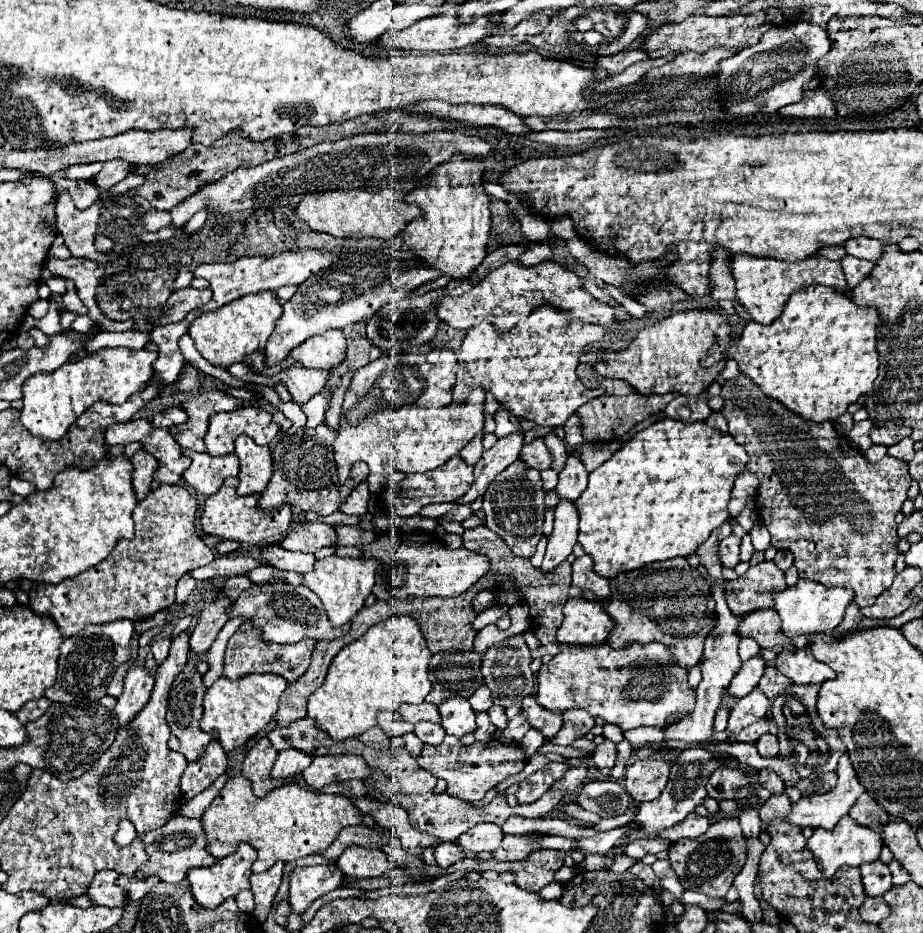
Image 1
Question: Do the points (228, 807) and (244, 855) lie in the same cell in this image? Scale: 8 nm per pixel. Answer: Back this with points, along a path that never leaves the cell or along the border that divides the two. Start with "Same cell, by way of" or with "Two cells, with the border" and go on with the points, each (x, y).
Two cells, with the border (216, 859), (232, 854), (240, 843), (246, 842), (257, 851), (257, 859), (252, 865), (252, 873)

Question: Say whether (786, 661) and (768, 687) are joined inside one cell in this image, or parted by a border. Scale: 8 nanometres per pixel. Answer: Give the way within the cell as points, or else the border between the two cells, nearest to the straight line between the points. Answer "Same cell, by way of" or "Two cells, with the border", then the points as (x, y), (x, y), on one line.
Two cells, with the border (773, 664), (793, 684)

